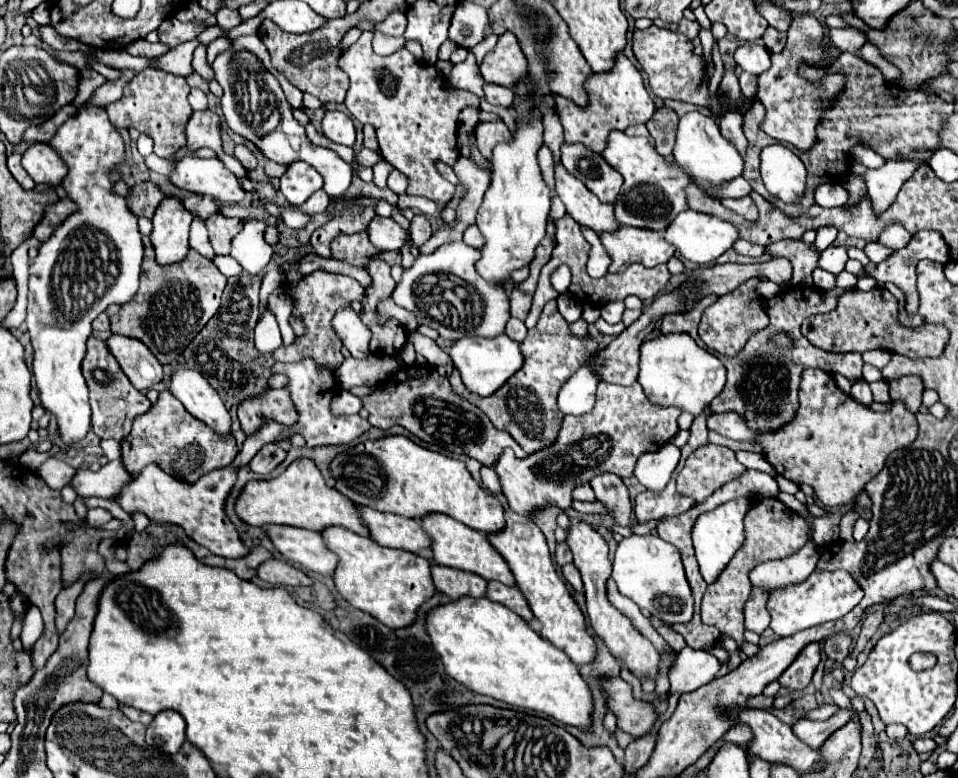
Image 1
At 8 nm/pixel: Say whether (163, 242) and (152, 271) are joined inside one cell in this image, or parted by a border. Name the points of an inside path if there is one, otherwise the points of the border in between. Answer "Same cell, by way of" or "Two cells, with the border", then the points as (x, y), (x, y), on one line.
Two cells, with the border (150, 240), (153, 244), (153, 249), (156, 253), (156, 260), (161, 265), (172, 265), (183, 261), (183, 259), (187, 257), (189, 247)

